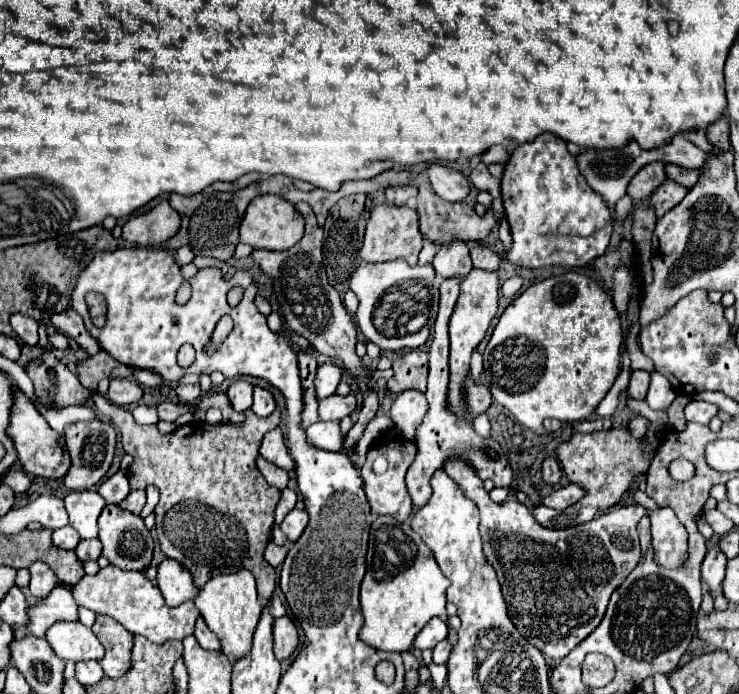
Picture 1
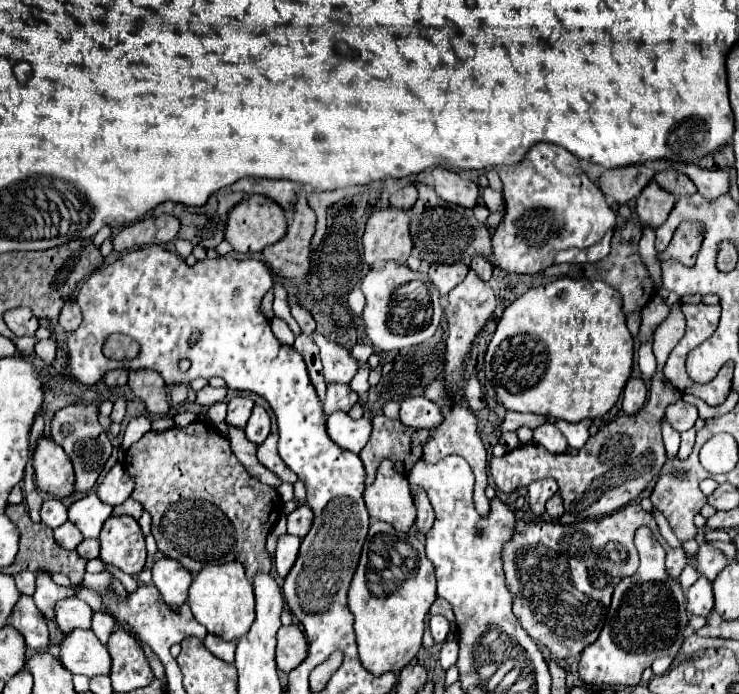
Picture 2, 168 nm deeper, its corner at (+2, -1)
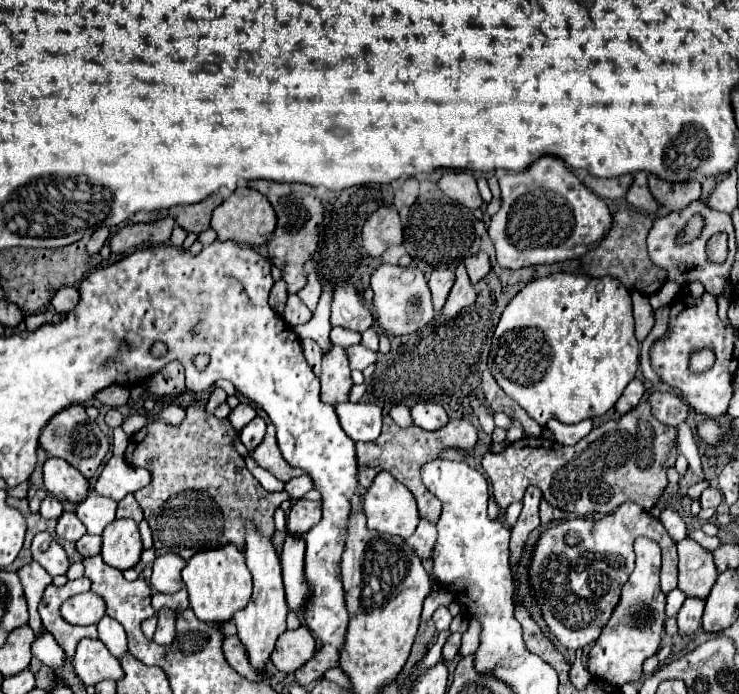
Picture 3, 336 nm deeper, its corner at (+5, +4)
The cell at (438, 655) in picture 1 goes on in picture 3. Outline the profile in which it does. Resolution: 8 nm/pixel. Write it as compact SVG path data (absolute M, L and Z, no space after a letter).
M452 634L452 636L446 640L446 644L444 644L444 648L442 648L442 658L444 658L444 660L452 660L452 658L458 654L460 638L462 638L462 634Z

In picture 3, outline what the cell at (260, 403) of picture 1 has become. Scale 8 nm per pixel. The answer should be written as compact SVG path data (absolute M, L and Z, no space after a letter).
M256 416L256 418L240 432L240 442L248 448L248 452L252 452L252 450L262 442L264 434L266 434L266 422L264 422L260 416Z

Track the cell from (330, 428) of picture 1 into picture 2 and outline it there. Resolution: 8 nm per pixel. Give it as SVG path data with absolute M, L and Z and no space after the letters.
M335 411L327 417L327 435L333 443L337 443L341 449L353 451L359 455L359 451L365 447L371 433L371 419L361 417L353 421L345 411Z

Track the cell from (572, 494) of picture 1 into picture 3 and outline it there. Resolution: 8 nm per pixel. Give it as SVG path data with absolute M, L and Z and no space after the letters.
M546 500L540 502L540 520L542 520L542 526L548 526L554 520L562 520L562 518L568 518L568 512L550 506Z

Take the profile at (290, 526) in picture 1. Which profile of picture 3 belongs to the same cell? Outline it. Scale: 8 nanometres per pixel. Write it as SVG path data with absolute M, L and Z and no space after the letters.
M296 500L288 514L288 532L304 536L322 518L322 504L310 500Z

